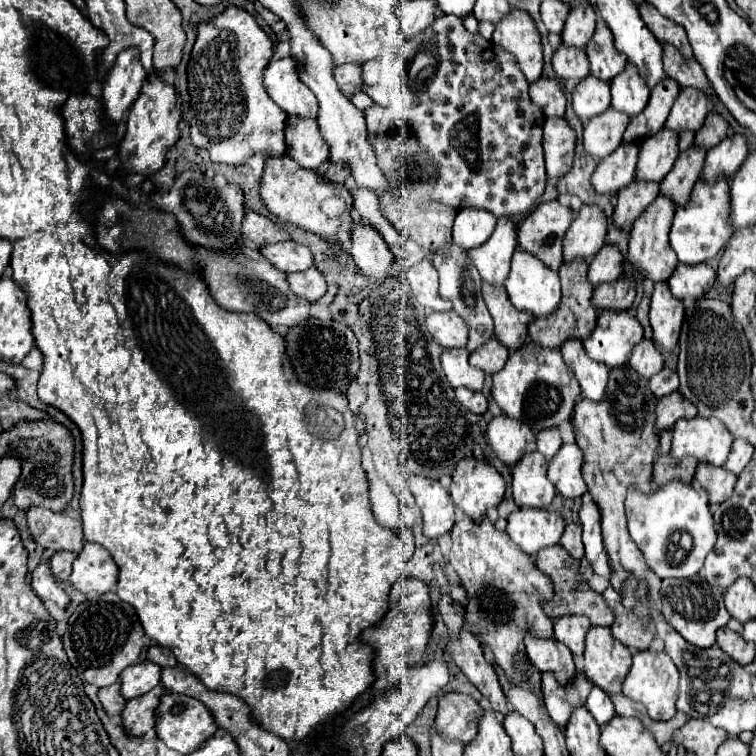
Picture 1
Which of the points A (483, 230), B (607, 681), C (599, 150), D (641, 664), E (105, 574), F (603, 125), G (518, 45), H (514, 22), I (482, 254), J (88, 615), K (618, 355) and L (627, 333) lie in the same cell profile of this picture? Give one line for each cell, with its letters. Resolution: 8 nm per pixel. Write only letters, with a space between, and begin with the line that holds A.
A
B
C F
D
E
G H
I
J
K L

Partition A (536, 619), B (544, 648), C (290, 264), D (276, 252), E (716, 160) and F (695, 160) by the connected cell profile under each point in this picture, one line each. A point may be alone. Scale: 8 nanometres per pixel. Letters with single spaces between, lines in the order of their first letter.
A
B
C D
E
F

